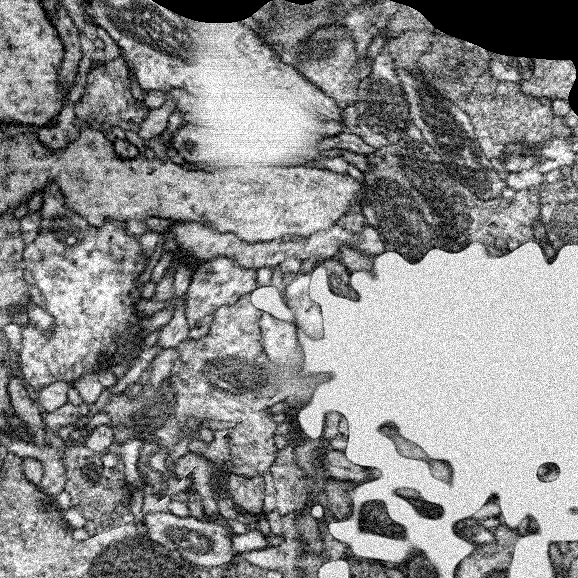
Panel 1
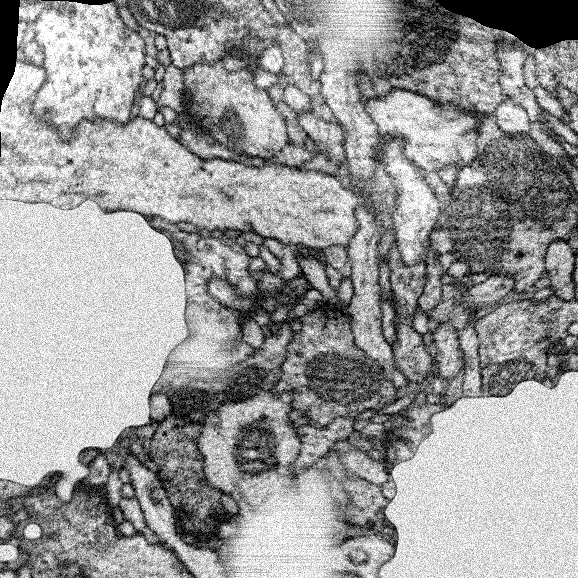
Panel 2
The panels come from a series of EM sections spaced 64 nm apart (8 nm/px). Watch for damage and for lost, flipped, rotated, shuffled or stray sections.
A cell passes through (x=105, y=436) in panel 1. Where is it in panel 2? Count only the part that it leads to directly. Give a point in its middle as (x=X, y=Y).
(x=158, y=408)

